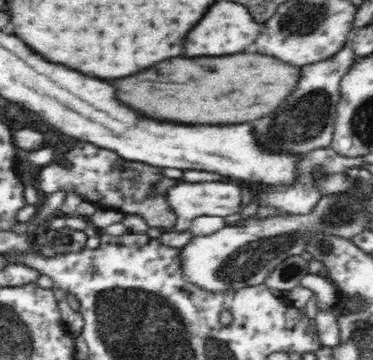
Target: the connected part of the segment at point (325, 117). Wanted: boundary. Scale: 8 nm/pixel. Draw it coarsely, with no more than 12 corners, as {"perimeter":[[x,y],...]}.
{"perimeter":[[357,55],[301,67],[259,146],[301,155],[331,145],[339,83]]}

